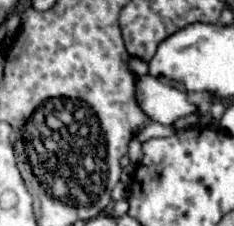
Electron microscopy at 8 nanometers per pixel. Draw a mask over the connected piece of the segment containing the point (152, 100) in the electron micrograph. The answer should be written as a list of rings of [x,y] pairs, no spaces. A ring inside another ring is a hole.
[[[152,75],[138,77],[136,101],[152,121],[162,125],[174,125],[176,119],[196,111],[196,107],[188,103],[182,89],[176,89],[174,85]]]

